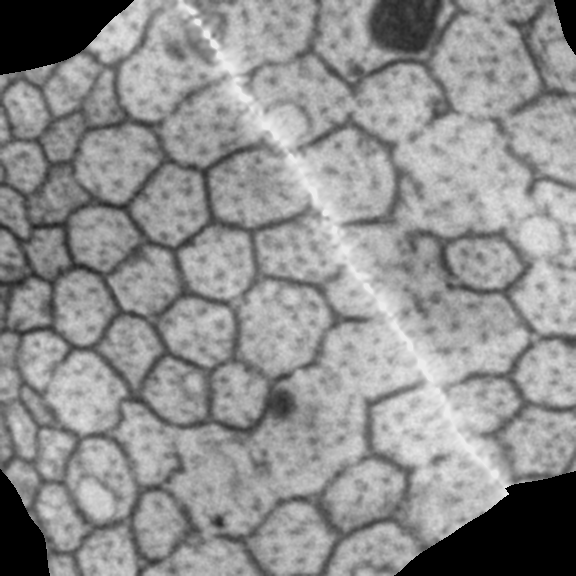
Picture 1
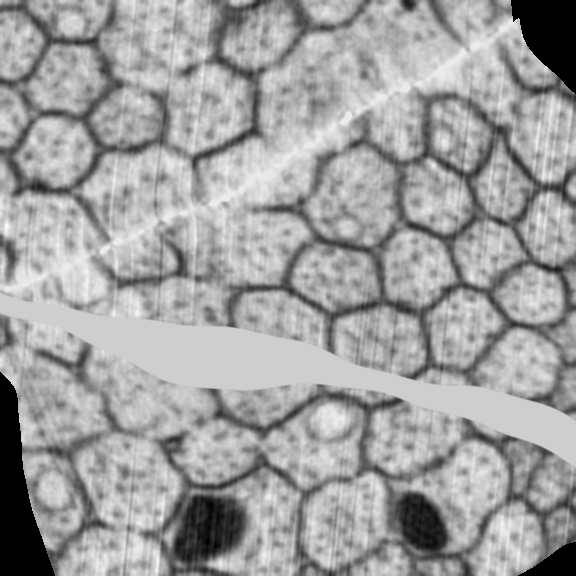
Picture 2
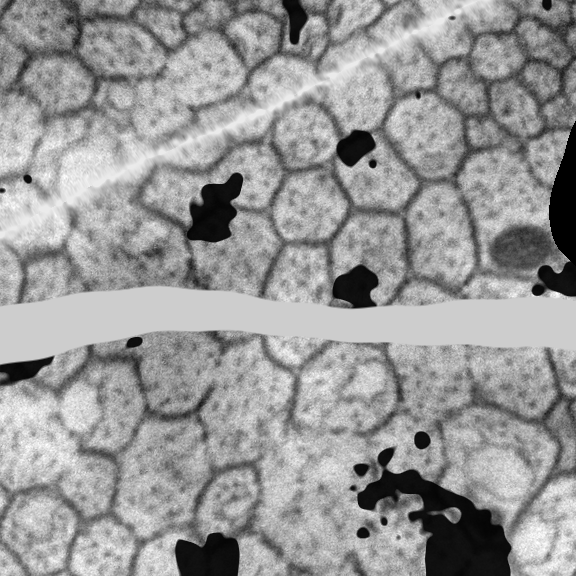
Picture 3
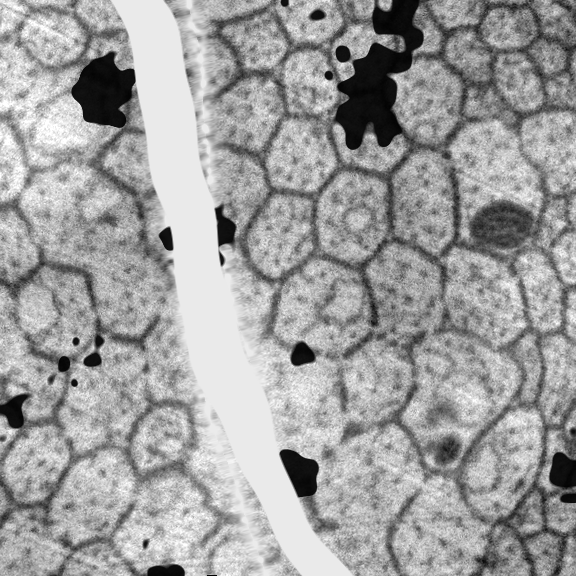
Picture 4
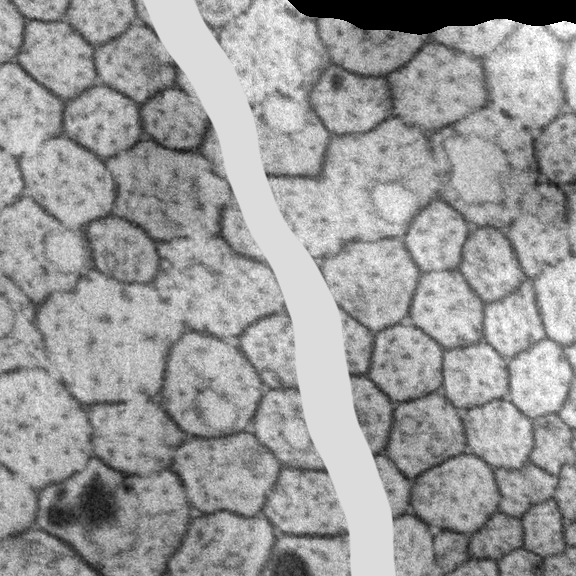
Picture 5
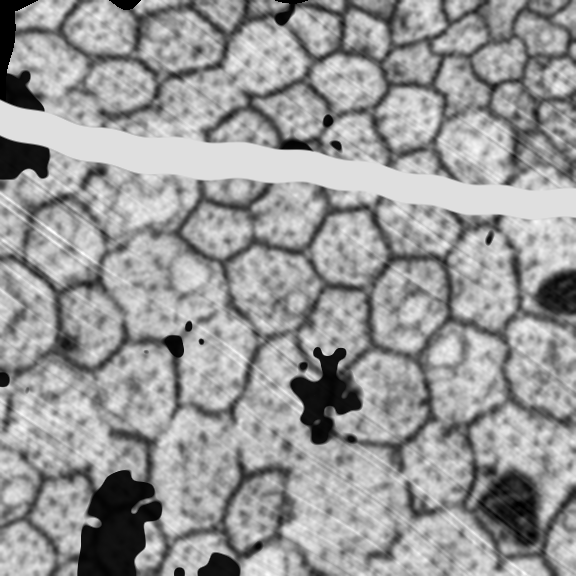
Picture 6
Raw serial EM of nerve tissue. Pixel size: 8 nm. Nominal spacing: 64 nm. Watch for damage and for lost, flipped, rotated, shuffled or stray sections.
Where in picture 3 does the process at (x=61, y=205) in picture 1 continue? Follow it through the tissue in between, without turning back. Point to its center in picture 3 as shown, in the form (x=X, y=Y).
(x=423, y=75)

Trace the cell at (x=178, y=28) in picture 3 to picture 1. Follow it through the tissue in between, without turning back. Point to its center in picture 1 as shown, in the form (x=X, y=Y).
(x=53, y=444)

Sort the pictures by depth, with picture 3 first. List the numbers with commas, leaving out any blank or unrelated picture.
3, 4, 5, 6, 2, 1

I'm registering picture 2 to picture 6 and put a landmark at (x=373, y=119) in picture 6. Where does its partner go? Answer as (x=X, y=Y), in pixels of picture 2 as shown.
(x=517, y=263)

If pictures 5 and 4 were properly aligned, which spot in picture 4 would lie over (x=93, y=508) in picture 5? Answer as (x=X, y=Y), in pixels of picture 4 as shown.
(x=445, y=416)

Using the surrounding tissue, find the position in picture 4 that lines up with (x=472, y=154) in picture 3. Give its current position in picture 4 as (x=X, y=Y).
(x=465, y=125)

